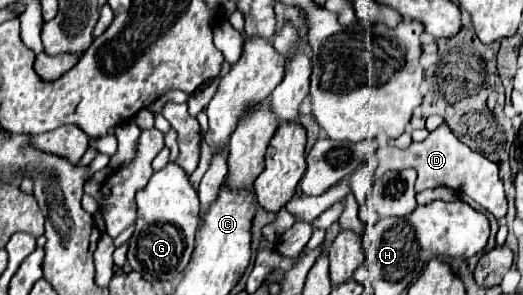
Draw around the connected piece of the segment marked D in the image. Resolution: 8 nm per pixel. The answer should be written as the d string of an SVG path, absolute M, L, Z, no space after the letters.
M448 124L438 126L424 142L412 142L406 150L386 146L378 150L378 170L376 178L380 178L388 170L402 170L402 168L414 168L418 172L416 180L416 192L422 192L426 188L436 186L448 186L456 190L458 194L464 194L484 206L488 212L492 212L496 218L506 214L506 196L502 188L502 180L498 176L498 166L484 158L482 154L476 154L466 144L462 144L452 130L448 130Z

